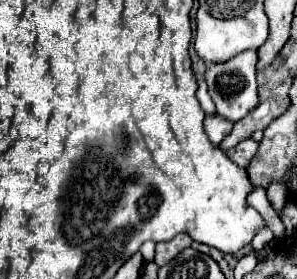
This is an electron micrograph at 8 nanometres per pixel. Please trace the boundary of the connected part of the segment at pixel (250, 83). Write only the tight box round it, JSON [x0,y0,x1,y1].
[205,52,259,122]

